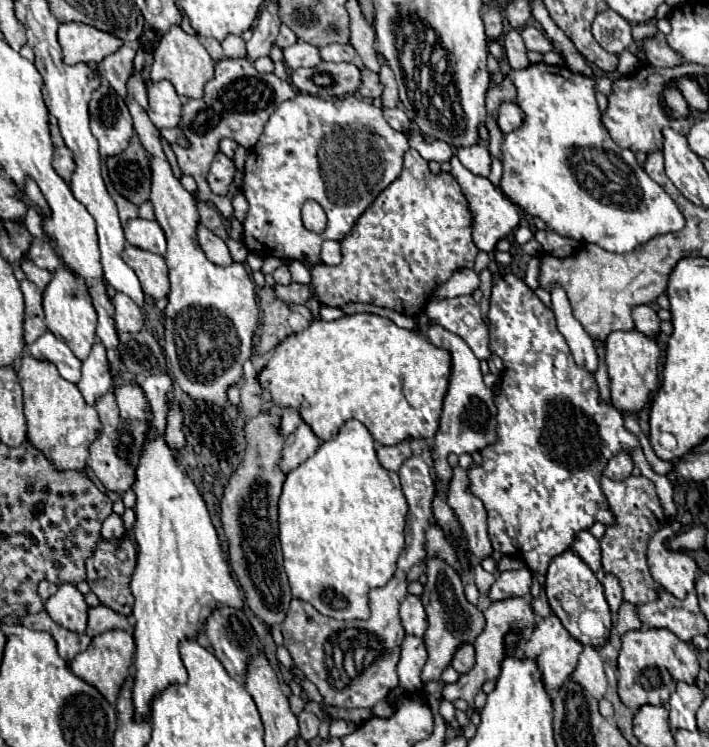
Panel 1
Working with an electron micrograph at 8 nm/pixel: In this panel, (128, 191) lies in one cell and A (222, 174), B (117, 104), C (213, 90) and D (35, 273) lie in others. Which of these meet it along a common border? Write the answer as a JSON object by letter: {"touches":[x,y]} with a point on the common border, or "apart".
{"A":"apart","B":{"touches":[124,149]},"C":"apart","D":"apart"}

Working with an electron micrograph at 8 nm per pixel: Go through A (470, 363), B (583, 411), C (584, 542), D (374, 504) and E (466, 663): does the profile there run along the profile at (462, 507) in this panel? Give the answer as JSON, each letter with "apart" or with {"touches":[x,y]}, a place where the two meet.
{"A":{"touches":[449,480]},"B":{"touches":[483,507]},"C":"apart","D":"apart","E":"apart"}

